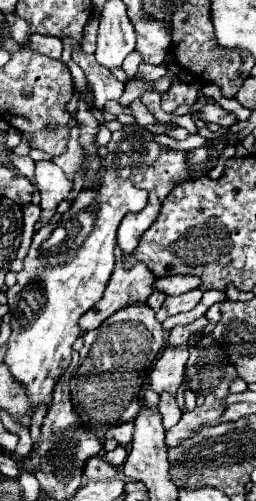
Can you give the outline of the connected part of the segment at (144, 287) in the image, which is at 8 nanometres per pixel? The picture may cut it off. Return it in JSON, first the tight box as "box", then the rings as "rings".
{"box":[80,245,156,329],"rings":[[[118,245],[115,249],[116,267],[112,273],[112,279],[104,291],[104,297],[80,317],[80,329],[96,329],[104,319],[108,319],[118,309],[130,305],[130,303],[144,303],[150,293],[154,291],[156,275],[150,271],[150,267],[142,261],[132,265],[130,269],[124,267],[122,251]]]}

